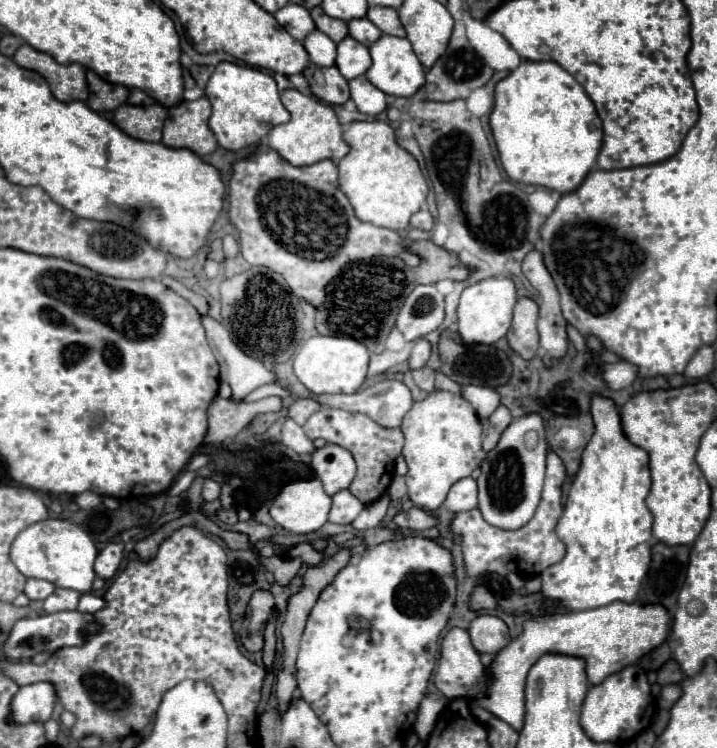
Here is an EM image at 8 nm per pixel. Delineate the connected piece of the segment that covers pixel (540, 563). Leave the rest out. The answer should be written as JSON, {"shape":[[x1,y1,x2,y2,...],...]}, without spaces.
{"shape":[[549,451,547,453,547,477,545,477,543,497,541,497,541,503,537,507,537,513,527,525,523,525,521,529,515,529,515,531,503,531,503,529,489,525,481,517,479,509,457,513,451,519,449,529,451,529,451,533,461,537,461,549,463,549,467,575,469,573,473,573,473,575,475,573,507,575,511,571,517,571,519,575,529,579,531,575,535,577,535,575,543,573,549,565,559,563,565,555,565,545,557,537,555,525,563,513,563,505,561,505,563,481,565,481,565,465,553,451]]}

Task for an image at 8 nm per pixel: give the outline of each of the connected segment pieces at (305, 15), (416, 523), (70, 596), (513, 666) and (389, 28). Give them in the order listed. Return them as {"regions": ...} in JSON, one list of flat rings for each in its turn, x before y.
{"regions":[[[289,3,283,9,279,9,275,13,275,19,279,21,281,27,285,27,285,31,289,31,289,35,293,35,299,41,303,41,315,29,315,23,309,11,295,3]],[[411,507,409,511,401,511,401,513,395,515,395,525,401,527,401,529,407,527,407,529,421,531,421,529,433,527,435,523,437,523,437,519,431,513,427,513,423,509,417,509,417,507]],[[55,589,45,601,43,601,43,609,47,613,57,613,57,611,71,611,77,609,77,601,79,601,79,593,77,591,69,591,69,589]],[[611,603,593,611,575,611,549,619,527,619,523,623,523,633,495,655,477,687,469,691,467,699,511,725,515,731,521,731,525,723,525,679,541,655,559,653,583,657,587,679,591,685,597,685,605,677,637,663,639,657,659,647,669,635,669,621,671,615,665,607,639,603]],[[369,7,367,19,373,21,385,35,395,35,395,37,405,37,405,29,399,21,399,15,391,7]]]}

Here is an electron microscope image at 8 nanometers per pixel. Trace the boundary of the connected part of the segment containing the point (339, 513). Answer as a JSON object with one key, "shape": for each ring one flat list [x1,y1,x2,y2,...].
{"shape":[[347,489,339,491,337,495,333,495,333,507,329,513,329,521,349,525,363,509,365,509,365,503,361,503,351,491]]}

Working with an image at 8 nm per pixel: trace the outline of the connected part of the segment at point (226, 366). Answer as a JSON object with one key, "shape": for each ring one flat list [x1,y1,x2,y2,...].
{"shape":[[203,317,203,327,207,331,207,341,211,345,211,351,221,367,221,381,227,381,233,389,233,399,239,401,245,395,249,395,253,389,267,385,267,383,279,383,277,375,267,369,261,361,245,355,231,339,227,329,217,323,213,317]]}

